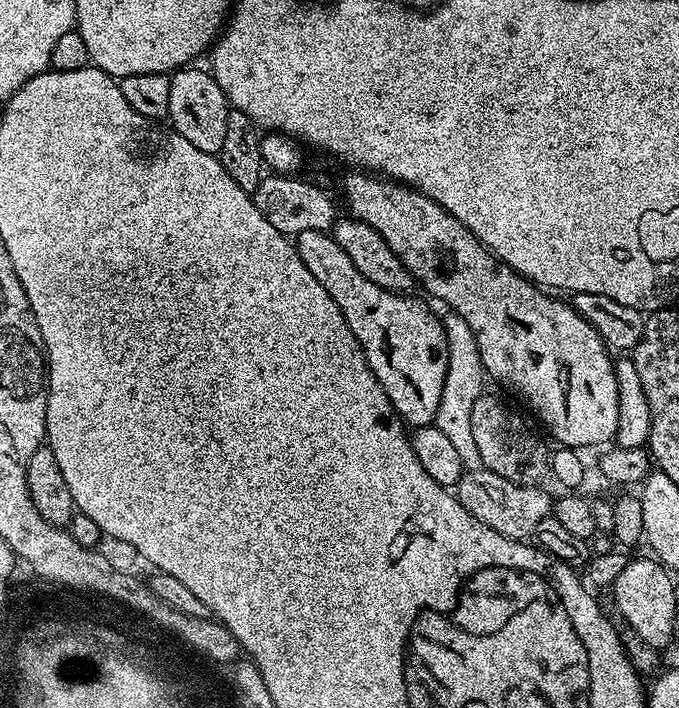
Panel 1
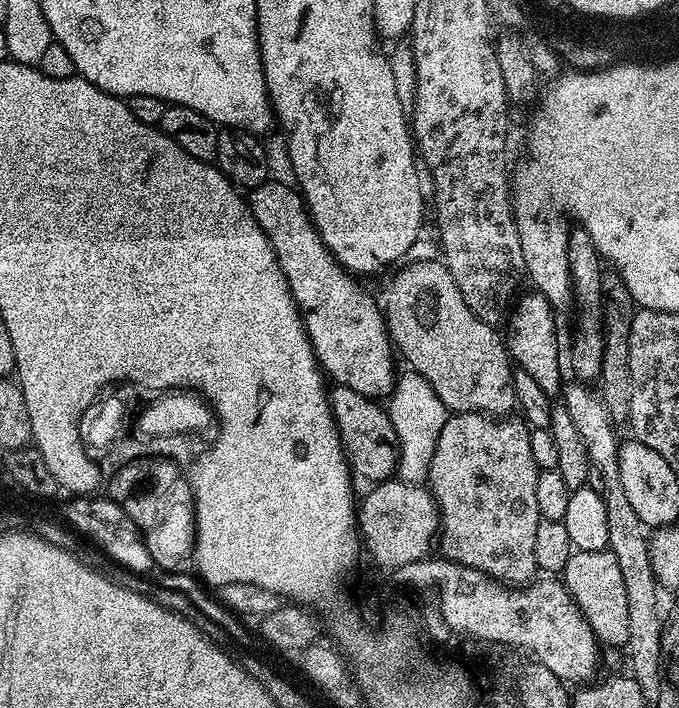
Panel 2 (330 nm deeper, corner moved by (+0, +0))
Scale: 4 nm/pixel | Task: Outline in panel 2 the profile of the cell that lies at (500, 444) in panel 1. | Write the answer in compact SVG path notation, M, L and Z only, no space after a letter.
M457 412L449 415L430 468L426 487L440 509L438 552L445 560L453 560L462 566L482 570L486 575L509 586L523 586L537 575L534 558L534 538L541 520L538 501L538 476L541 469L534 462L530 451L530 428L523 419L493 418L483 412Z

